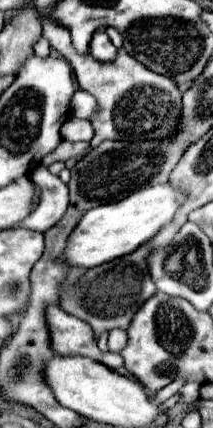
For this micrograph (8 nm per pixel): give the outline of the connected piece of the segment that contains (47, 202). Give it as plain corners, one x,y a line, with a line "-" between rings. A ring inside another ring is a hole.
45,166
35,168
31,180
41,190
41,200
33,214
29,214
17,228
29,228
37,232
47,232
53,228
65,214
69,206
69,190
59,176
53,176

